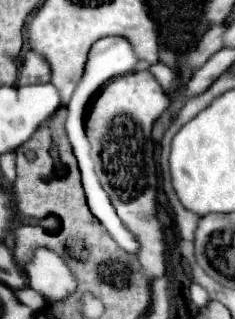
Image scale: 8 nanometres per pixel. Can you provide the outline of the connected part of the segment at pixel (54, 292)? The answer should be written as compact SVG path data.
M38 247L32 253L26 263L26 275L30 281L28 285L50 303L70 297L78 287L64 257L46 247Z

